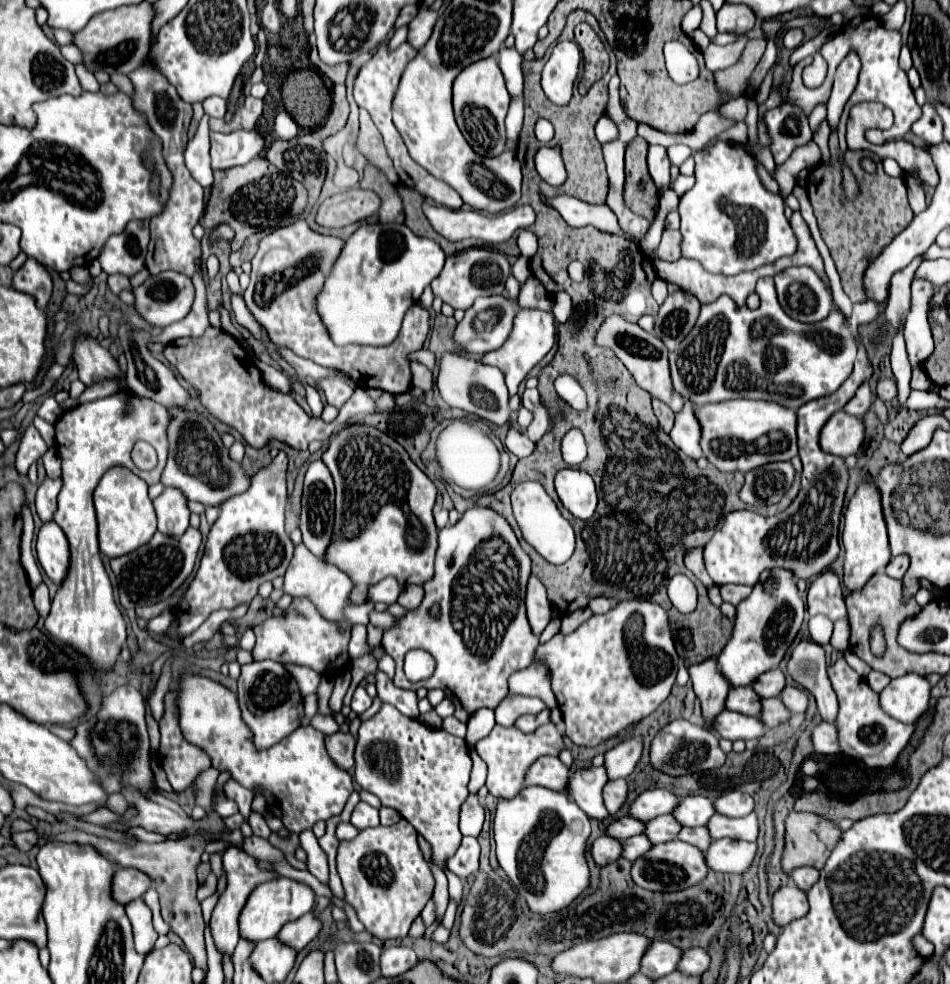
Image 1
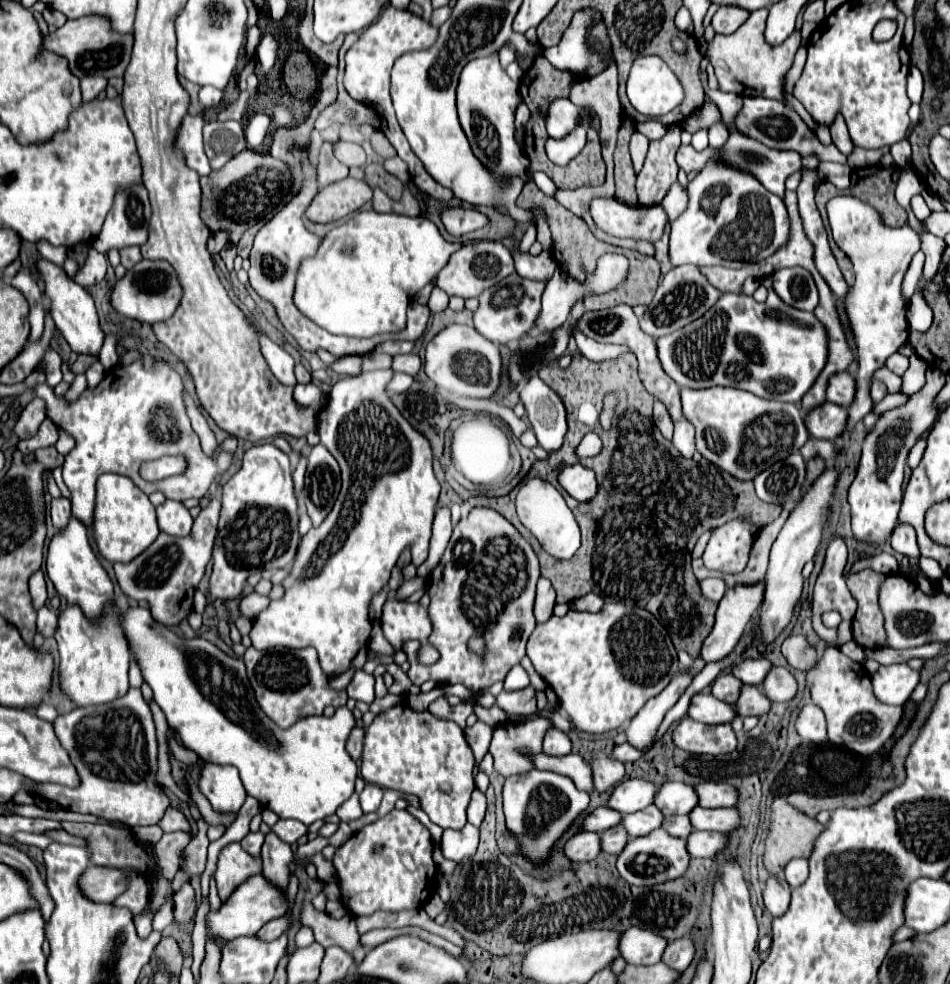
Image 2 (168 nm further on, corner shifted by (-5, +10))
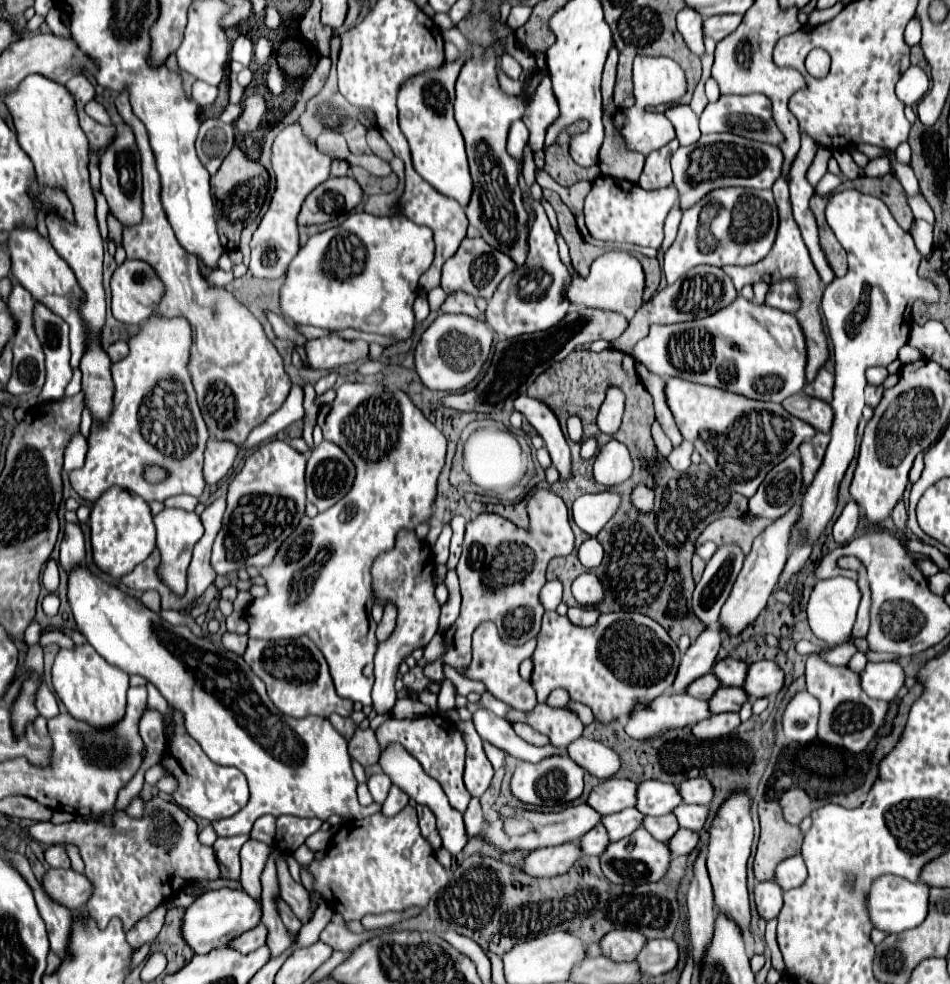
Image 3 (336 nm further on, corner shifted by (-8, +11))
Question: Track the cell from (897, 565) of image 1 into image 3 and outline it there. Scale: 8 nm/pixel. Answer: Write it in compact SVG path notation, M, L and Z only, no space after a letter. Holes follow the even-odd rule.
M903 499L895 505L895 509L893 509L891 517L893 517L893 521L895 521L895 527L897 527L897 529L903 529L903 527L907 525L907 509L905 509Z

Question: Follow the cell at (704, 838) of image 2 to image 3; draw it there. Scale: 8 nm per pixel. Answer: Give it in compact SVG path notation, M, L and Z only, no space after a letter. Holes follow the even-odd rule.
M679 829L669 841L669 851L673 855L689 855L699 843L699 835L695 831L689 831L689 829Z

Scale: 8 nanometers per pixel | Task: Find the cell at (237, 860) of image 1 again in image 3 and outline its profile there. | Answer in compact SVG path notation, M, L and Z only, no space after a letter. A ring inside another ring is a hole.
M217 837L213 843L215 857L221 867L221 877L223 879L239 879L241 873L241 863L239 863L239 851L245 843L245 837Z

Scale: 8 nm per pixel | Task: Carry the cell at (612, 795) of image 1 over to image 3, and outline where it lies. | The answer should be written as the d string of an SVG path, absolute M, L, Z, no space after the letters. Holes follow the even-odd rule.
M579 737L567 747L567 751L575 763L599 779L609 779L619 771L617 753L599 741Z

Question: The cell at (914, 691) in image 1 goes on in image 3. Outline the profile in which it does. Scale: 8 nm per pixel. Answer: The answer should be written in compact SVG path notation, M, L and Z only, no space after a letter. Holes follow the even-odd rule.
M879 661L879 663L867 663L865 669L859 673L859 685L861 689L873 697L883 701L893 701L897 697L897 691L903 687L905 673L895 661Z

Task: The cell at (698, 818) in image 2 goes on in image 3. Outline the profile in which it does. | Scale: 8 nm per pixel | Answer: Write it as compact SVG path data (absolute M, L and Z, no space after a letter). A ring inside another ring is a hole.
M681 803L673 809L673 815L677 817L679 827L691 829L691 831L701 831L701 827L705 825L705 819L707 819L707 807Z

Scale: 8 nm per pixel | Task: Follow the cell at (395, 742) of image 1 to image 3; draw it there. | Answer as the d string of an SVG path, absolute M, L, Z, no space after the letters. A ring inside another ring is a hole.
M427 715L427 717L419 717L419 719L403 719L403 721L389 717L377 729L377 739L383 749L387 743L401 743L421 763L421 767L429 773L429 777L439 781L445 795L449 797L449 803L461 813L463 813L463 809L467 809L471 795L467 793L467 789L463 785L465 745L463 745L463 737L453 721L449 721L447 717L441 717L441 715Z

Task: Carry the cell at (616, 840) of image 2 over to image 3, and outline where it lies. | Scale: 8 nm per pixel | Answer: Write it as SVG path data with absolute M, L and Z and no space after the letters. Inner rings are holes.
M595 825L591 831L587 831L579 839L579 847L583 849L585 855L599 855L599 853L603 853L603 849L607 845L609 845L609 837L607 837L607 831L603 829L603 825Z

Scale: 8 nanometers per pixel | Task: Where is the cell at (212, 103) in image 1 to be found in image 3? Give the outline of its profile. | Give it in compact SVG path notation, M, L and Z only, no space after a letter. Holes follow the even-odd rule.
M195 81L191 95L193 95L193 101L195 101L197 105L205 107L205 105L211 105L211 103L215 101L215 97L217 97L217 87L207 85L205 81Z

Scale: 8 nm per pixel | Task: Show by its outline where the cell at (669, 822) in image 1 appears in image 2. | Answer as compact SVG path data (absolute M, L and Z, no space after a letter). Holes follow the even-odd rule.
M652 804L640 812L626 814L622 824L626 826L628 834L634 838L648 836L652 830L658 830L664 824L664 814L660 812L660 808L656 808L656 804Z

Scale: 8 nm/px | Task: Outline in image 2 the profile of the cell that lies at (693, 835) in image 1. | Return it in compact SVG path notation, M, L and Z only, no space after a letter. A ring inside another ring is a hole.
M676 816L676 818L666 818L664 826L662 826L668 834L678 836L678 838L688 838L694 832L694 826L690 822L688 816Z

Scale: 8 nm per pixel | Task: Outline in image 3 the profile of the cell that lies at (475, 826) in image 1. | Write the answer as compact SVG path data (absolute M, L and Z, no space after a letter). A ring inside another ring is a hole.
M471 799L467 811L463 813L465 821L465 831L469 839L481 837L489 844L501 850L501 853L507 853L510 850L515 851L535 851L541 847L553 847L553 845L563 845L577 841L583 833L593 829L599 823L599 813L595 813L587 803L581 805L571 805L559 813L545 813L545 811L529 811L529 809L519 809L510 806L504 806L504 823L502 823L502 832L495 832L491 829L493 823L485 823L479 799ZM512 816L512 828L508 828L508 822Z

